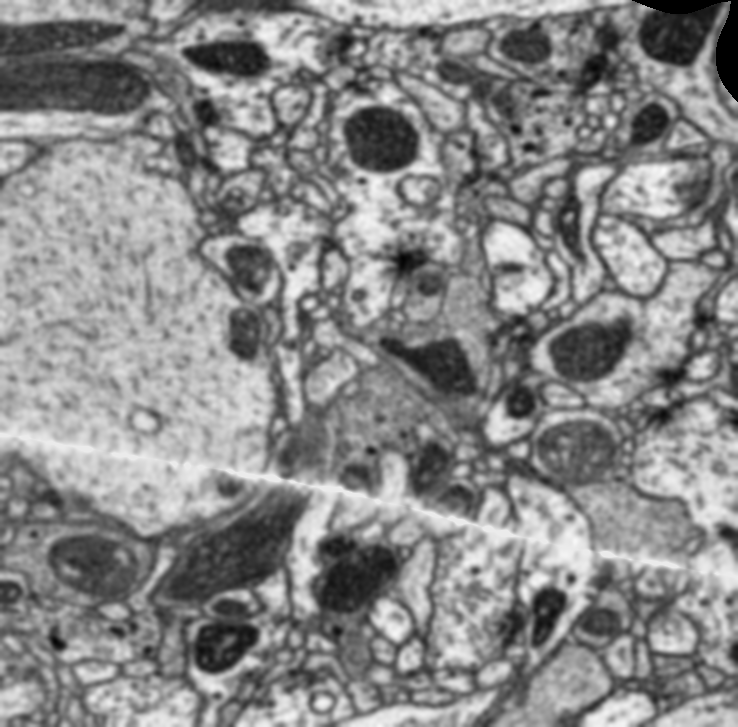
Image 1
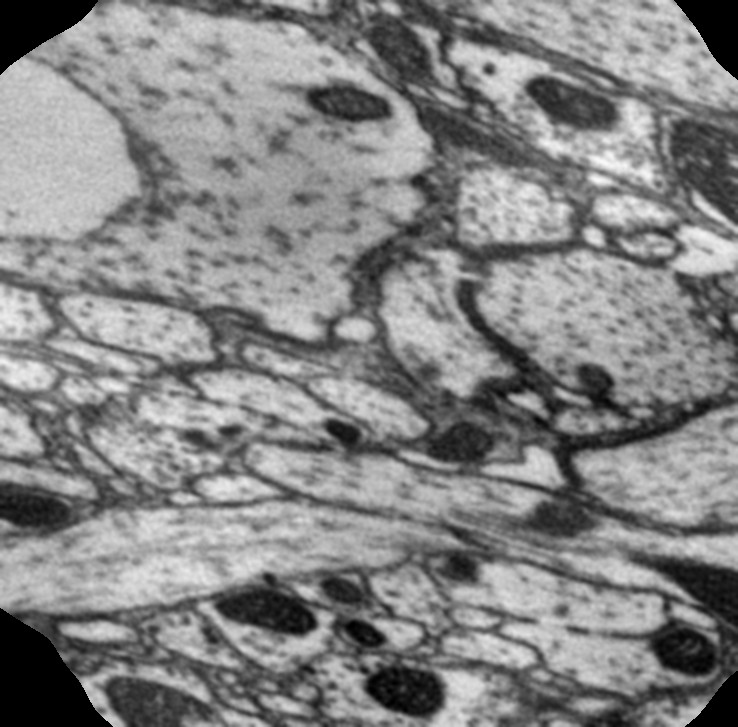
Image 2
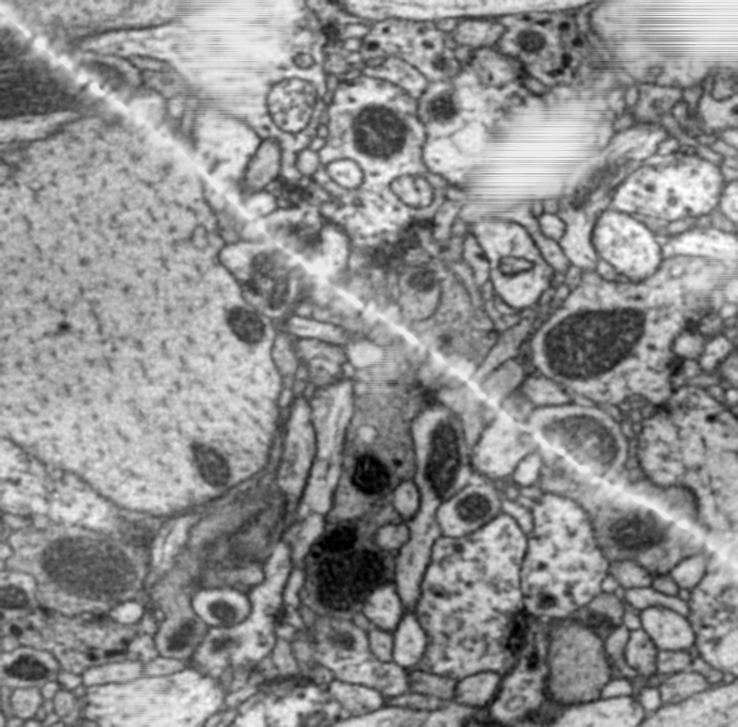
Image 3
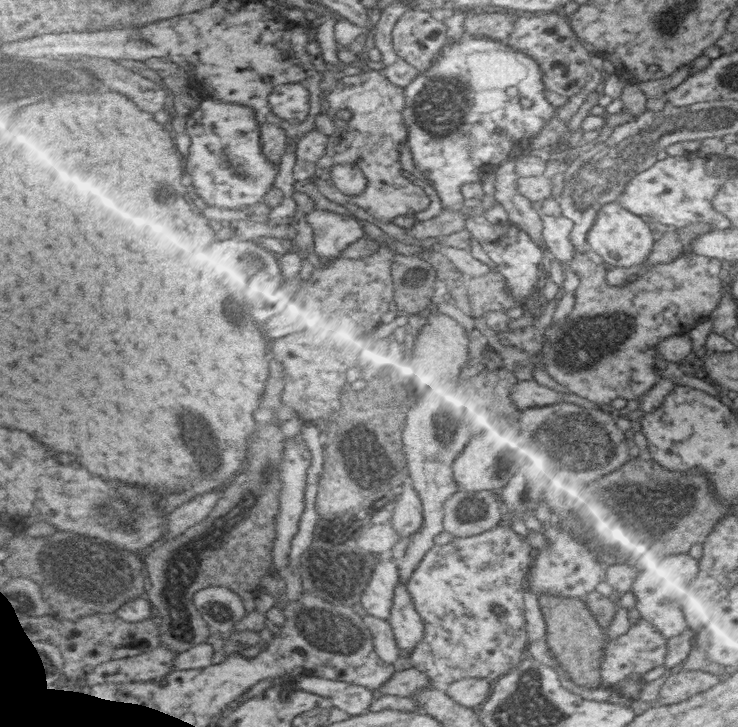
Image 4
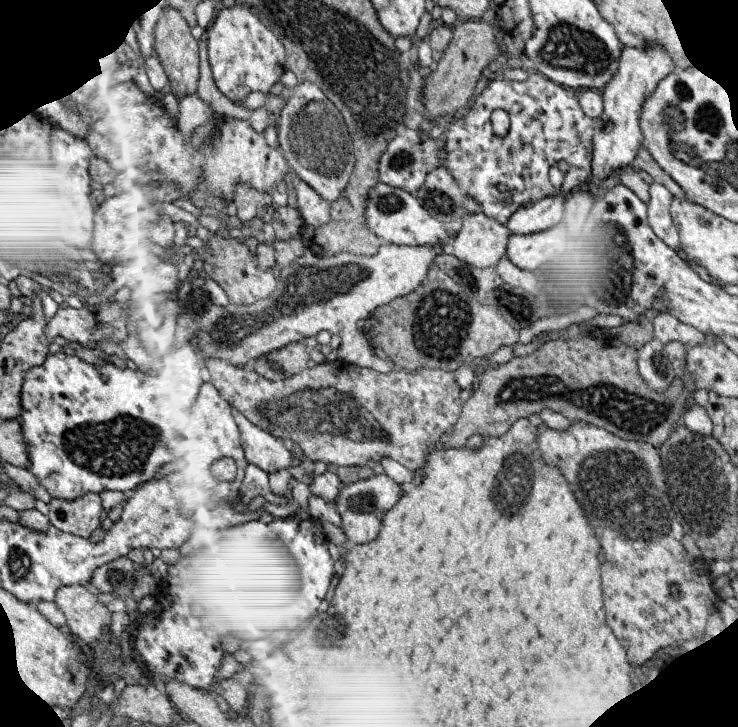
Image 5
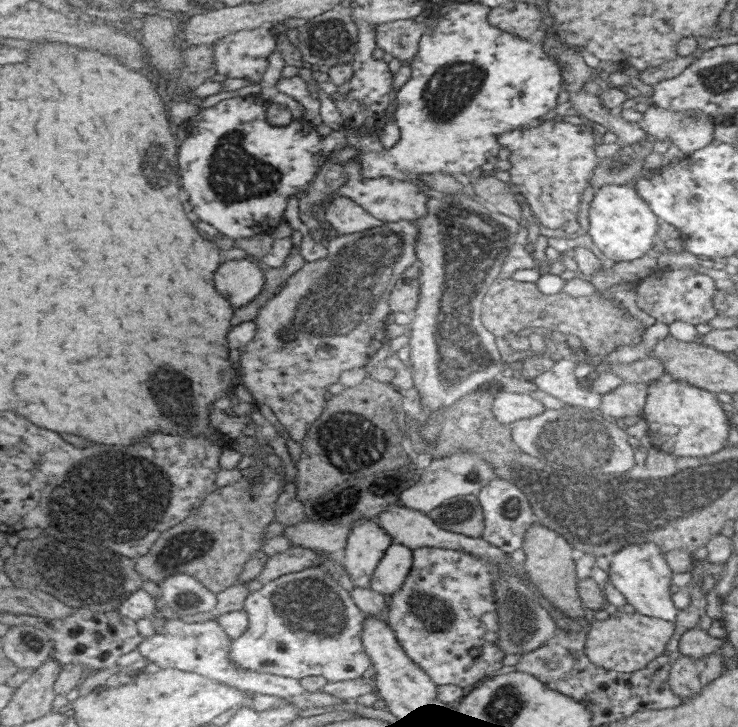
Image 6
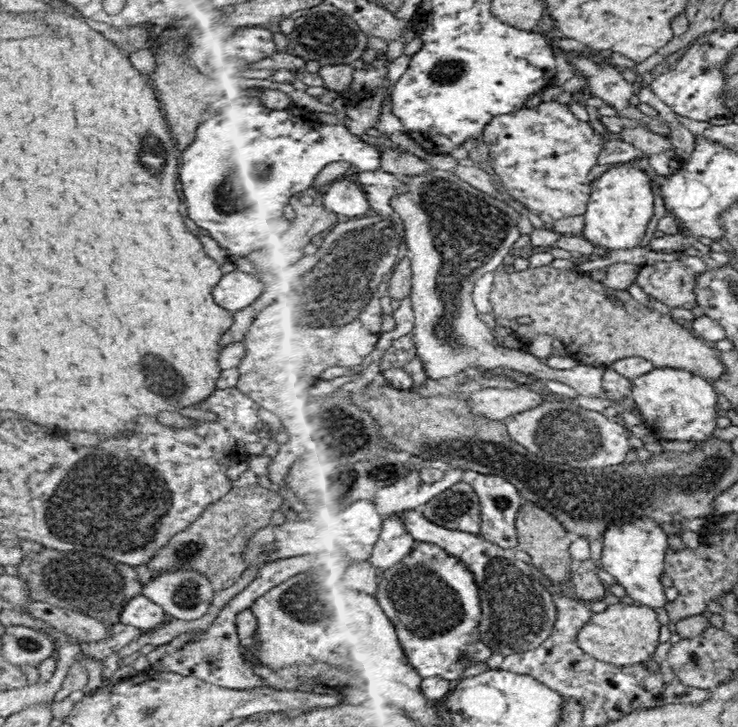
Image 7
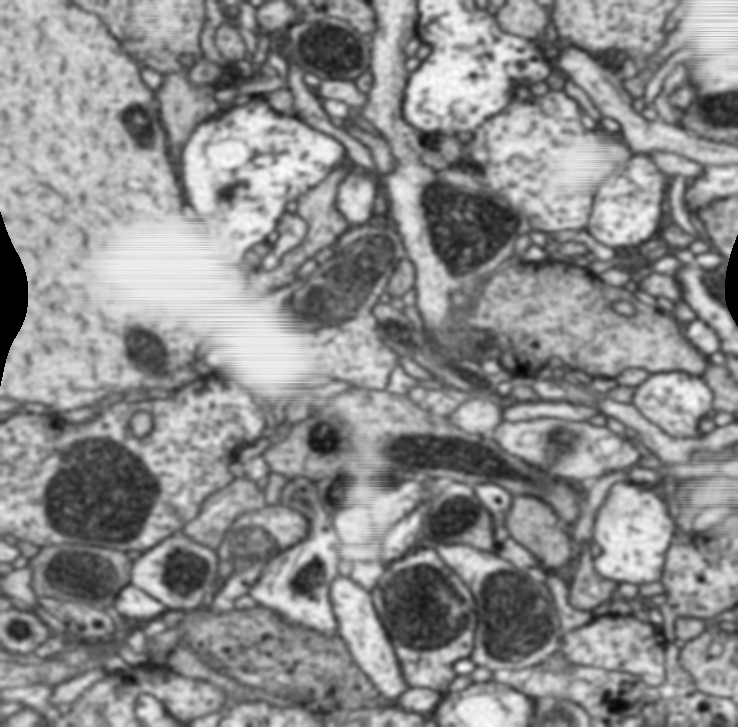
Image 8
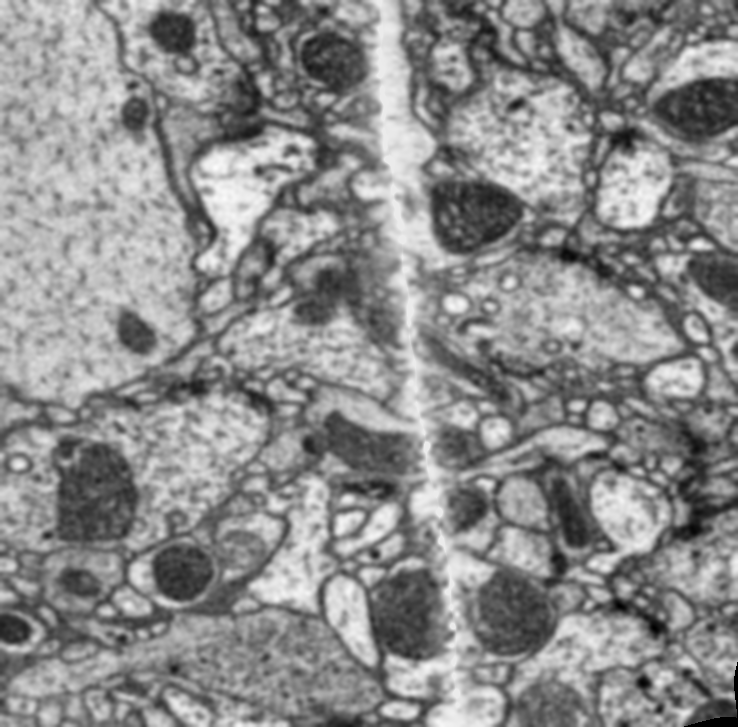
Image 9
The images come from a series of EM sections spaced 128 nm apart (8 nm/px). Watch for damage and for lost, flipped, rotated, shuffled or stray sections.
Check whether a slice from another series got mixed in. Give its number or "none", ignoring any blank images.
2

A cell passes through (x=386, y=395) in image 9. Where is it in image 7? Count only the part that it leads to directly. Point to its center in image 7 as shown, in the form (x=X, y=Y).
(x=326, y=312)

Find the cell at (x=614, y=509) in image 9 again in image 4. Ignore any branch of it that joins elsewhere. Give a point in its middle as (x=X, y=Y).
(x=654, y=587)

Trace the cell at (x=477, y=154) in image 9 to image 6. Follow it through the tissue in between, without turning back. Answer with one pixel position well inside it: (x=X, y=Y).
(x=552, y=165)

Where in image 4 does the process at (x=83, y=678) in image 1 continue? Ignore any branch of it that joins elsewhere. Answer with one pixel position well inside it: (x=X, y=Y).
(x=146, y=668)

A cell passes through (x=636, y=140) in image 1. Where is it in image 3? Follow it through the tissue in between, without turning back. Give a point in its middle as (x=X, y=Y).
(x=654, y=101)

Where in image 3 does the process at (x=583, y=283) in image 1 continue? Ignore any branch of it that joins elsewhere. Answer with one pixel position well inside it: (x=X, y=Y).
(x=589, y=192)

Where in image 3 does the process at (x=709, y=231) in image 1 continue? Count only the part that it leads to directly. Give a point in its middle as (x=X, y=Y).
(x=727, y=248)

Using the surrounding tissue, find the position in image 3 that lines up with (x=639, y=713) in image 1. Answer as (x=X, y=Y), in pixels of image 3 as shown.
(x=637, y=716)

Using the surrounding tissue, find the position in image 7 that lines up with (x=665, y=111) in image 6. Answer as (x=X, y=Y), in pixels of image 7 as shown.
(x=663, y=103)

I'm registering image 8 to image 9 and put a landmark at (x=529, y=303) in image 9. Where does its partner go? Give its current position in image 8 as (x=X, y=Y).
(x=530, y=310)

